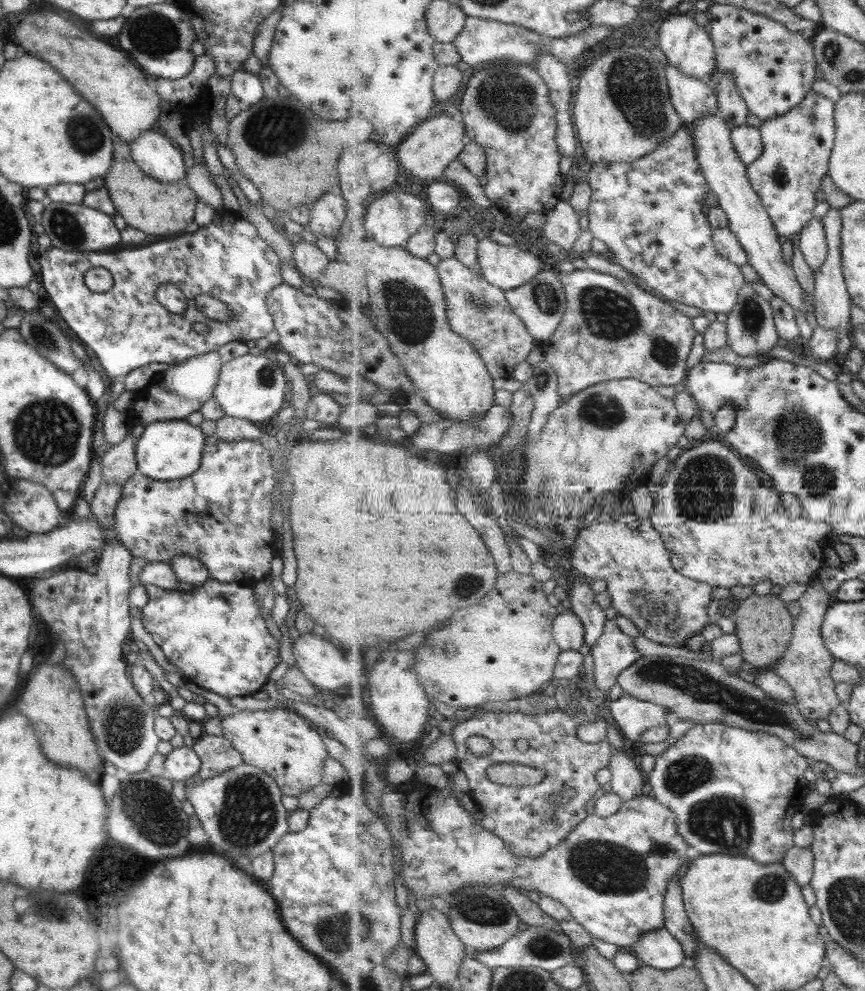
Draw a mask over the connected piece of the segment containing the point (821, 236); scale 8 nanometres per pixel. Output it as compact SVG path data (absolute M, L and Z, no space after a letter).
M813 217L800 232L800 240L797 243L804 252L806 261L812 266L814 272L817 272L828 257L828 238L824 222Z

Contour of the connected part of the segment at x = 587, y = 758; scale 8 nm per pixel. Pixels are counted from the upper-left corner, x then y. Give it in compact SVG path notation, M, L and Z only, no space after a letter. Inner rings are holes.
M585 690L577 703L582 707L582 713L575 715L559 709L545 714L481 713L459 723L451 733L458 748L456 768L464 771L470 787L469 795L485 814L481 824L490 833L501 837L517 856L537 858L555 849L588 817L589 804L595 801L593 796L601 788L597 772L607 768L612 760L615 750L607 739L596 743L579 740L578 728L598 720L600 708ZM476 734L485 735L493 743L493 750L487 756L477 756L467 746L466 740ZM519 740L529 740L531 744L525 754L515 748ZM515 758L519 764L546 770L545 780L536 785L512 787L497 784L488 777L487 770L493 763L515 763ZM565 789L575 789L576 794L570 800L552 802L552 798Z

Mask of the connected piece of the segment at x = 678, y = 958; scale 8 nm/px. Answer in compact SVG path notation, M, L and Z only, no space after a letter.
M667 929L651 930L633 950L643 964L658 969L679 969L686 962L683 946Z

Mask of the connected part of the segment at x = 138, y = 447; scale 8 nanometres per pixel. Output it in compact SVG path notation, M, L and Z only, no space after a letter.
M185 421L151 422L135 443L134 460L137 472L154 481L185 478L199 467L205 435Z

